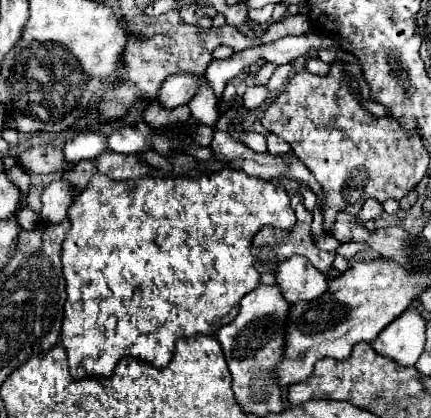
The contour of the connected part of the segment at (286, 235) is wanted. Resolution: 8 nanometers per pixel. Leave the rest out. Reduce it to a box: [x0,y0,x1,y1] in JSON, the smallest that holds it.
[252,197,334,275]

